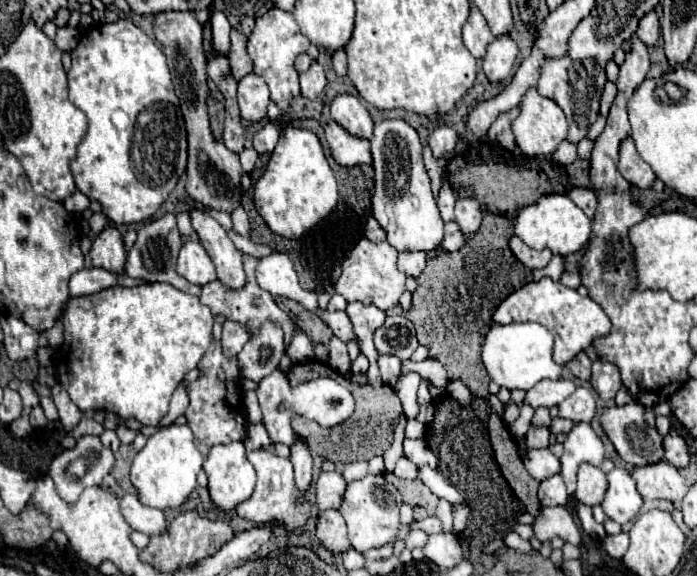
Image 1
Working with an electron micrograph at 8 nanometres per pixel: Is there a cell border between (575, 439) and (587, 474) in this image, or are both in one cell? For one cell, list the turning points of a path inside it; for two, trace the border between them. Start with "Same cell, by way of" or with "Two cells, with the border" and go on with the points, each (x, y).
Two cells, with the border (574, 498), (577, 488), (577, 471), (580, 467), (580, 464), (590, 463), (594, 466), (599, 467)

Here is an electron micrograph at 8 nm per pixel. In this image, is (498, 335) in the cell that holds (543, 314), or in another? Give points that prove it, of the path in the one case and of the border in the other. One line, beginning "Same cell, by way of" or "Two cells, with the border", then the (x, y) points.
Two cells, with the border (493, 323), (508, 325), (514, 322), (530, 321), (542, 324), (554, 337), (554, 362), (564, 366)

